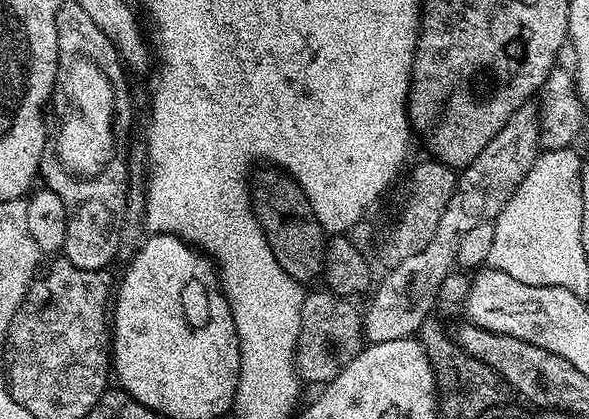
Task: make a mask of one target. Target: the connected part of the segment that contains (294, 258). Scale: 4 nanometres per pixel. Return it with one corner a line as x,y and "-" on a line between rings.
274,167
267,170
267,173
255,172
252,177
250,208
254,210
254,218
258,220
276,261
292,279
299,283
319,280
326,258
327,234
316,219
304,191
289,173

